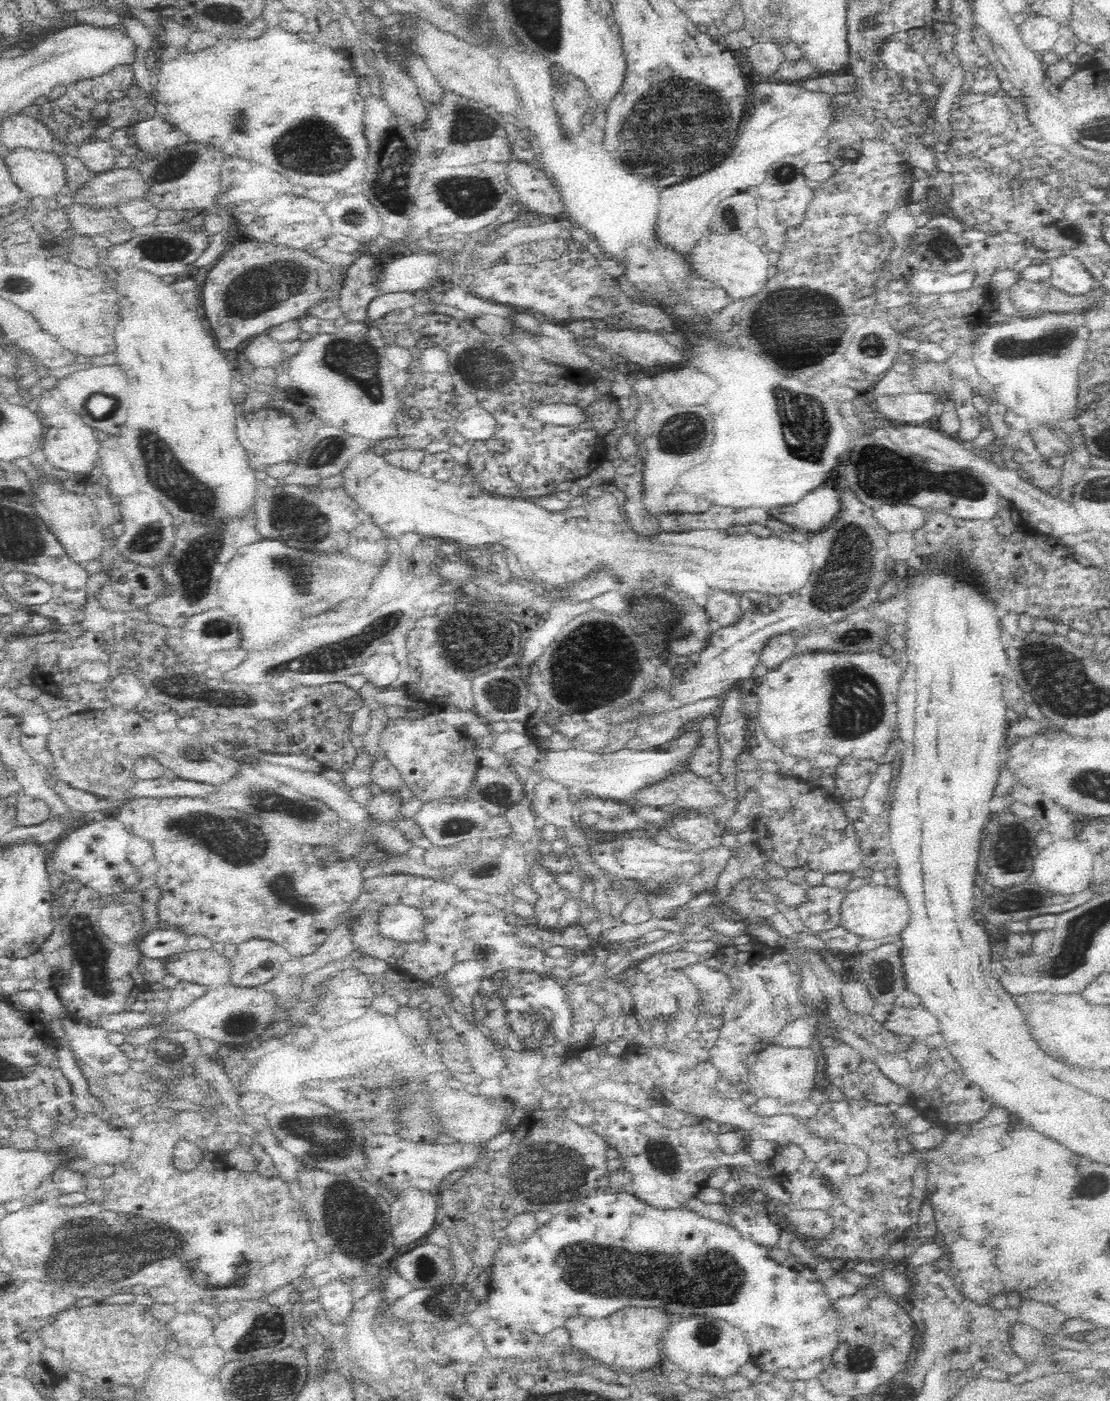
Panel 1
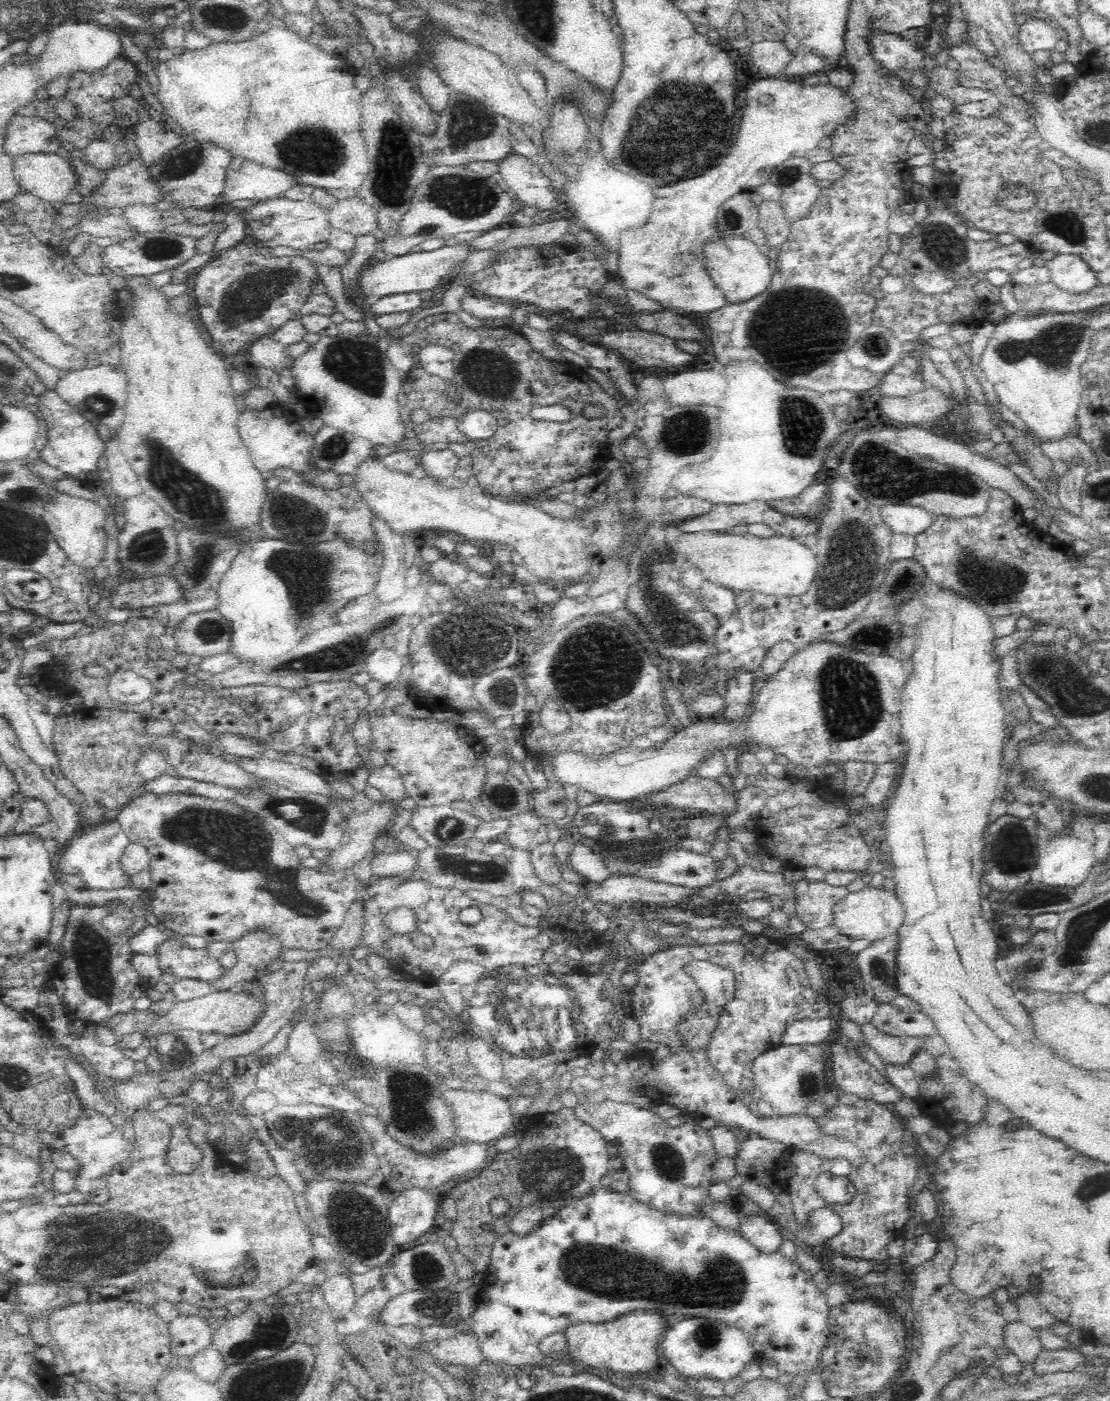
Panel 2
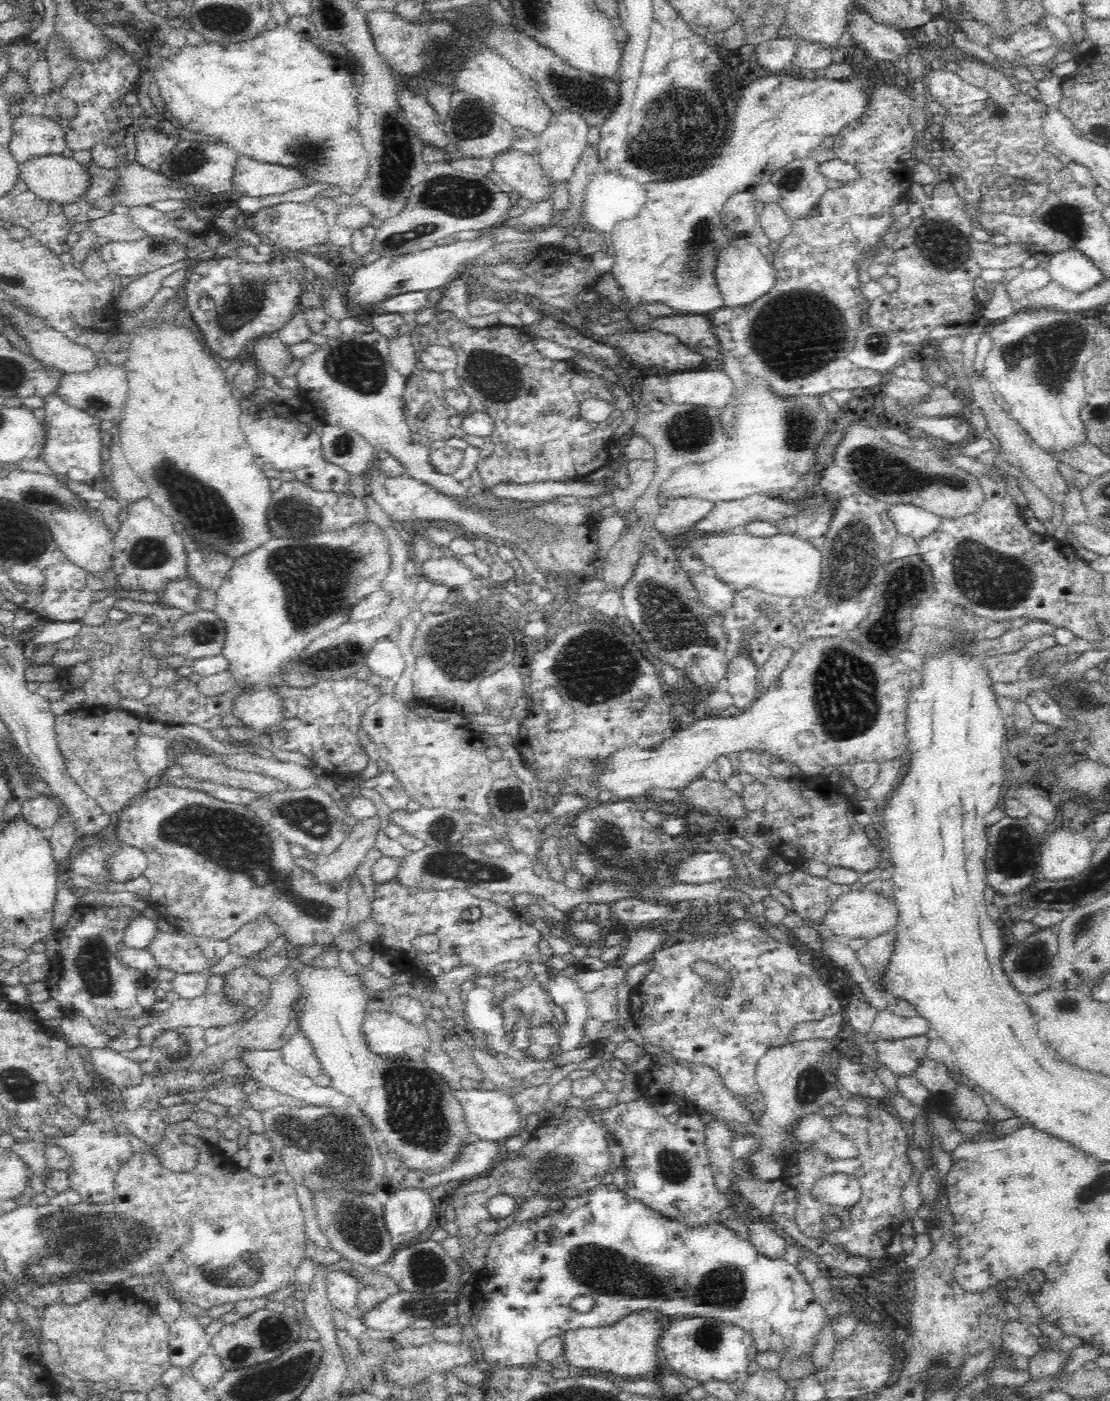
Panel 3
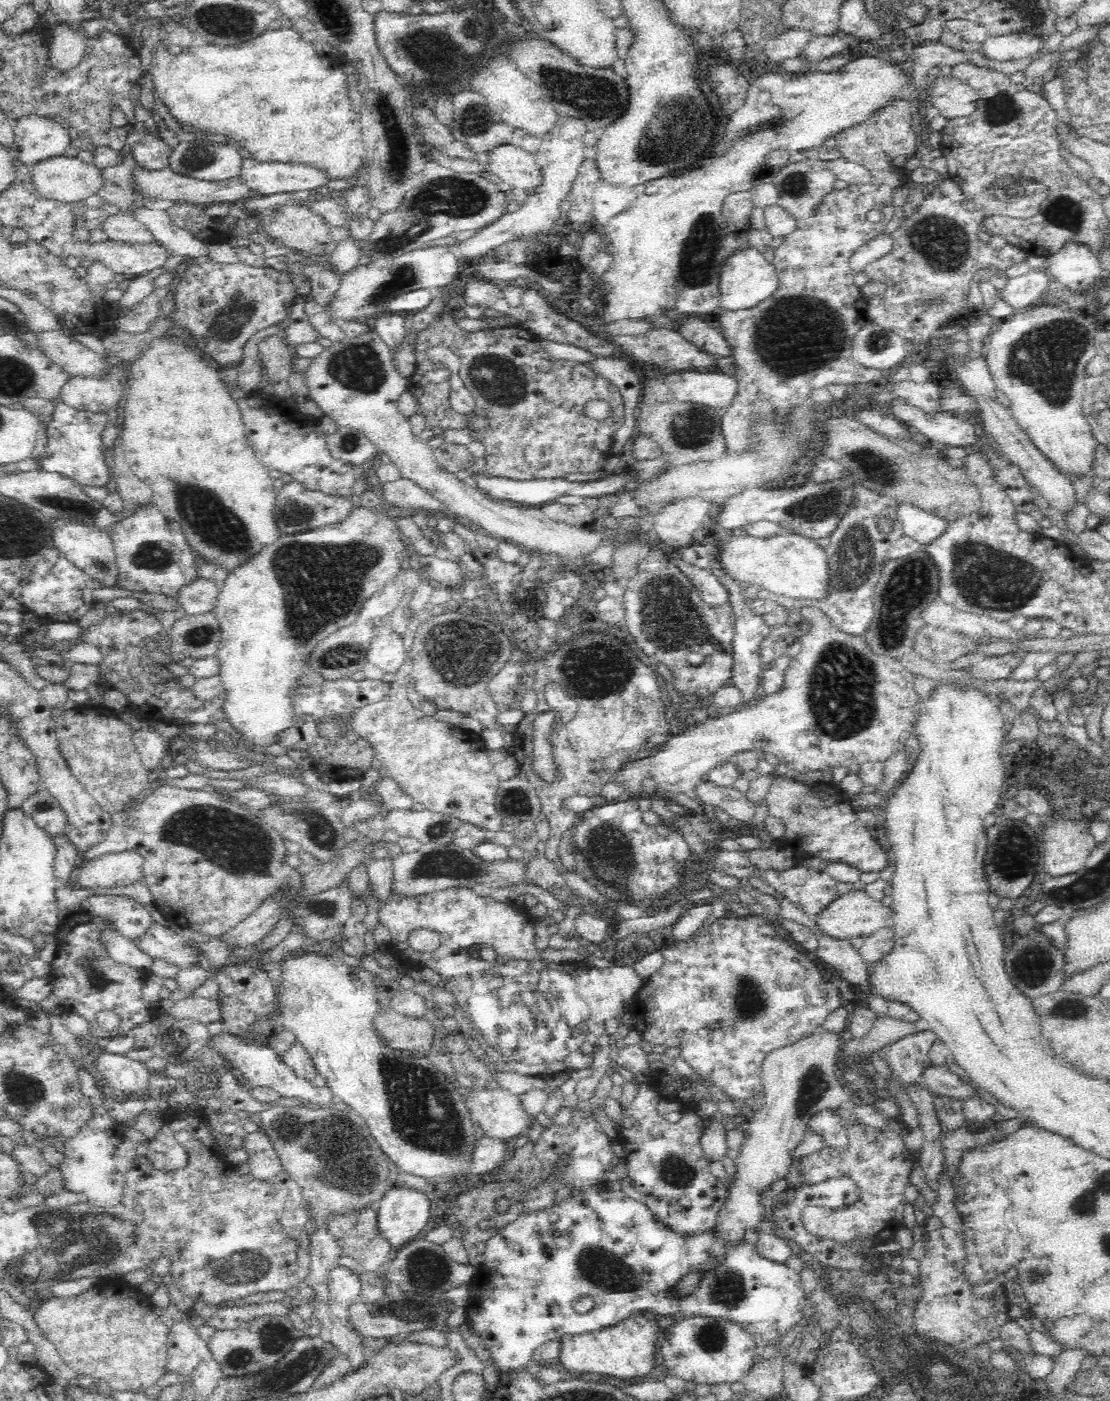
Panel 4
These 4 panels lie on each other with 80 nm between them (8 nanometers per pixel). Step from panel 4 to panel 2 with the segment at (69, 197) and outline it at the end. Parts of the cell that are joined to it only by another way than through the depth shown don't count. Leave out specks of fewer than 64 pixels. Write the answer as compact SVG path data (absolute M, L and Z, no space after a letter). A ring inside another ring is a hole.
M24 153L11 157L15 179L21 188L37 197L66 197L75 185L75 174L66 153Z

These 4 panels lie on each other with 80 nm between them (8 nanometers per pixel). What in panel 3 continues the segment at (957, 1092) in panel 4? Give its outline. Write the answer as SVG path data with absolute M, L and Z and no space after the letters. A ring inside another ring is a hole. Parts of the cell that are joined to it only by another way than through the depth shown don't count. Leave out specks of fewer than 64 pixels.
M924 1055L915 1066L916 1078L929 1090L929 1092L953 1091L955 1082L949 1077L947 1067L944 1063L938 1062Z

